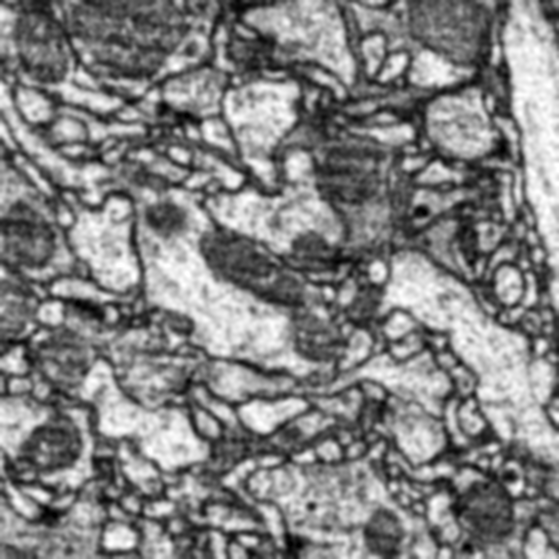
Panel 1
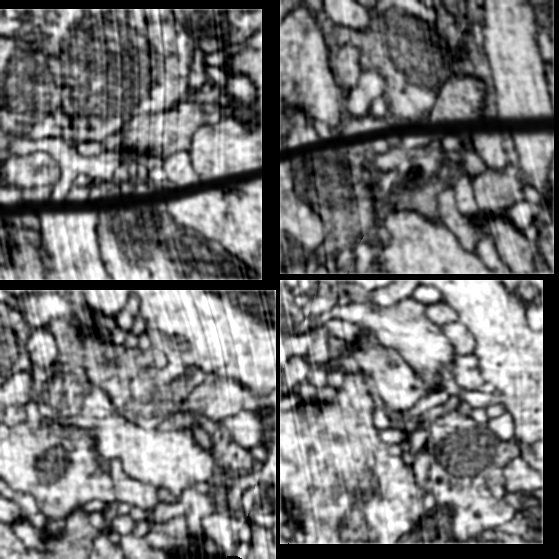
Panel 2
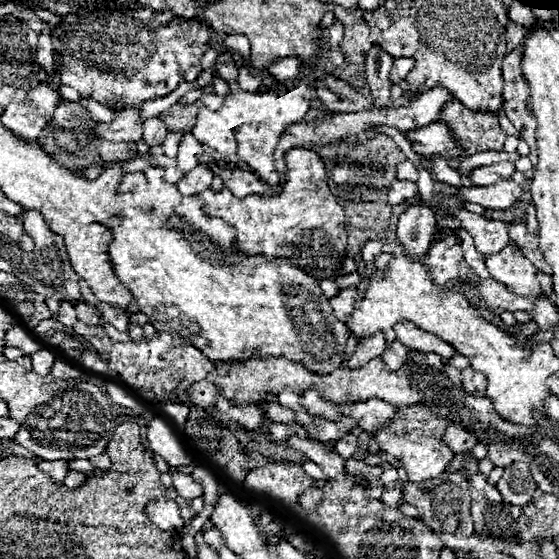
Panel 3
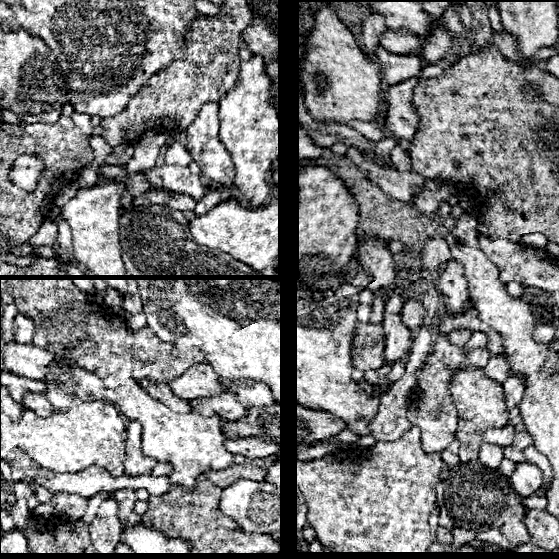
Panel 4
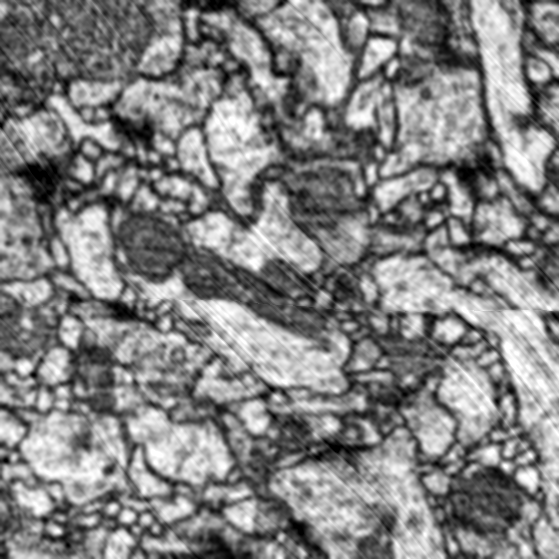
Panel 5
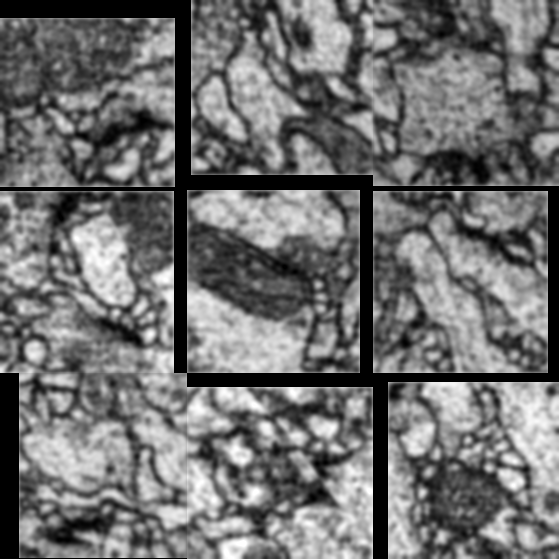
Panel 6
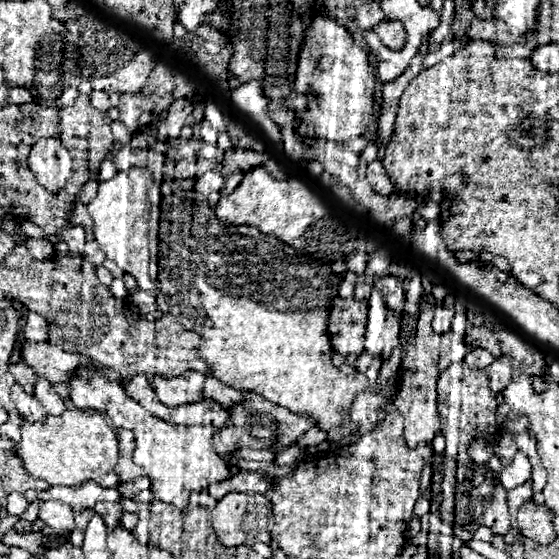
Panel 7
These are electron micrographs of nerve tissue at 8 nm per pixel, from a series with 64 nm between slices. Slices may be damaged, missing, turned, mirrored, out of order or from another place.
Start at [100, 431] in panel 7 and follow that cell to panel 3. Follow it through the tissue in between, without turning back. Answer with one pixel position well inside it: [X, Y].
[63, 419]

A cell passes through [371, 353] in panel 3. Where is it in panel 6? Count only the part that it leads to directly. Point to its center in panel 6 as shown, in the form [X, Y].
[325, 340]

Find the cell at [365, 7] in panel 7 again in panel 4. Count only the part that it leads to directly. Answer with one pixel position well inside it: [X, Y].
[376, 26]

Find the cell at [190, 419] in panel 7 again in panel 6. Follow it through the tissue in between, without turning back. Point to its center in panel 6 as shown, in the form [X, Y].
[236, 450]

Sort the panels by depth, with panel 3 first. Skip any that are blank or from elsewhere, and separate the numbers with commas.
3, 1, 2, 5, 6, 4, 7

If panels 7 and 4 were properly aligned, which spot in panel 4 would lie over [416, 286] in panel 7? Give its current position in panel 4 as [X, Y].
[433, 307]

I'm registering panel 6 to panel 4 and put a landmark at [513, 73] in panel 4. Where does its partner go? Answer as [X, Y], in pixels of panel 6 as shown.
[503, 60]

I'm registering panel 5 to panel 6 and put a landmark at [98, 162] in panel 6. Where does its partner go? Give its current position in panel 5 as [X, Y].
[104, 168]

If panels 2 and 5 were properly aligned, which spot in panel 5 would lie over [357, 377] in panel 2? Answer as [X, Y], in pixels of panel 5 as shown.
[401, 431]

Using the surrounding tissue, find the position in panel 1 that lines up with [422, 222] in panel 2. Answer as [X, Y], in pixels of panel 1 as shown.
[427, 256]

